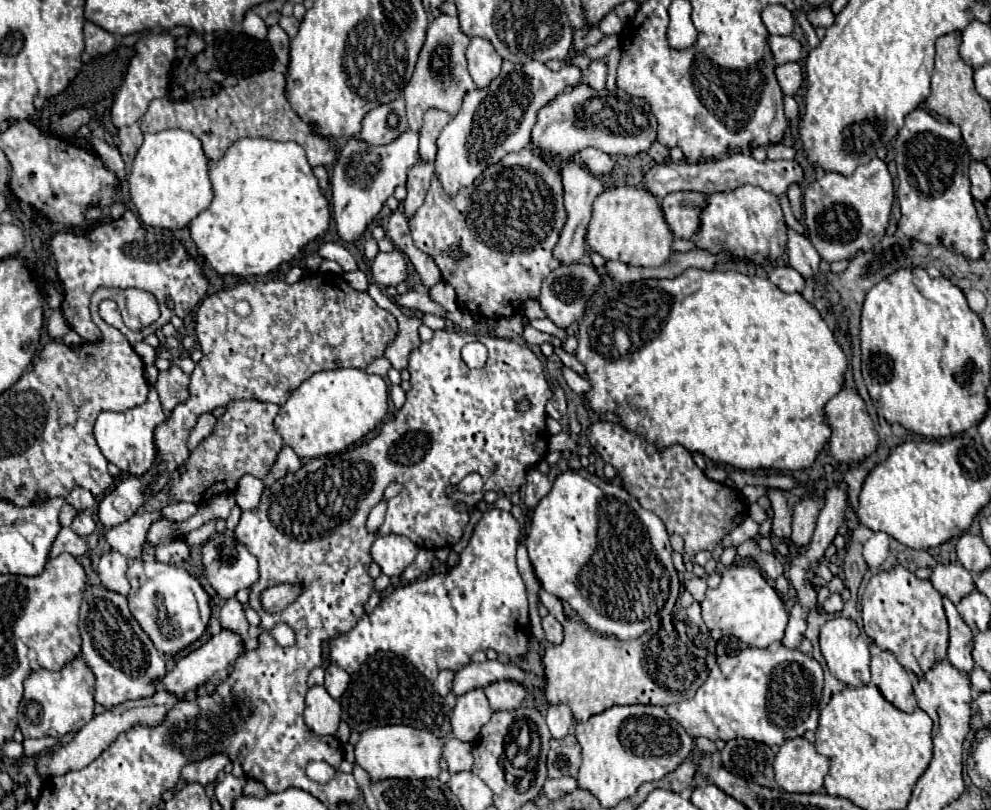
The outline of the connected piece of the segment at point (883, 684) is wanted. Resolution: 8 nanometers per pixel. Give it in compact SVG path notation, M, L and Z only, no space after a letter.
M880 652L872 656L872 684L880 688L882 696L902 712L912 712L916 708L916 698L908 672L898 664L894 654Z

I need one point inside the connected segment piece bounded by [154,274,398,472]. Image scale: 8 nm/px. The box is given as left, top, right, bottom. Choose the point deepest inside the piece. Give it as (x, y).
(319, 323)

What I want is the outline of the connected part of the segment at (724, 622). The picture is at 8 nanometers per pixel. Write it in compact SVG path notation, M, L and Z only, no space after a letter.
M730 566L722 572L720 586L708 590L702 600L702 618L710 630L718 628L752 648L768 648L780 642L788 624L788 612L776 590L764 580L760 570L752 566Z

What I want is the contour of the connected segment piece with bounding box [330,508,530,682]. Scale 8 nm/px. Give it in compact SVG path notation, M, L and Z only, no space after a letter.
M486 510L468 546L460 552L458 566L446 574L400 586L384 596L350 632L330 638L330 662L354 674L378 650L394 652L410 660L430 682L436 680L440 670L466 666L476 650L492 648L498 654L508 654L514 662L526 652L530 632L526 588L516 568L518 540L520 524L510 512Z

